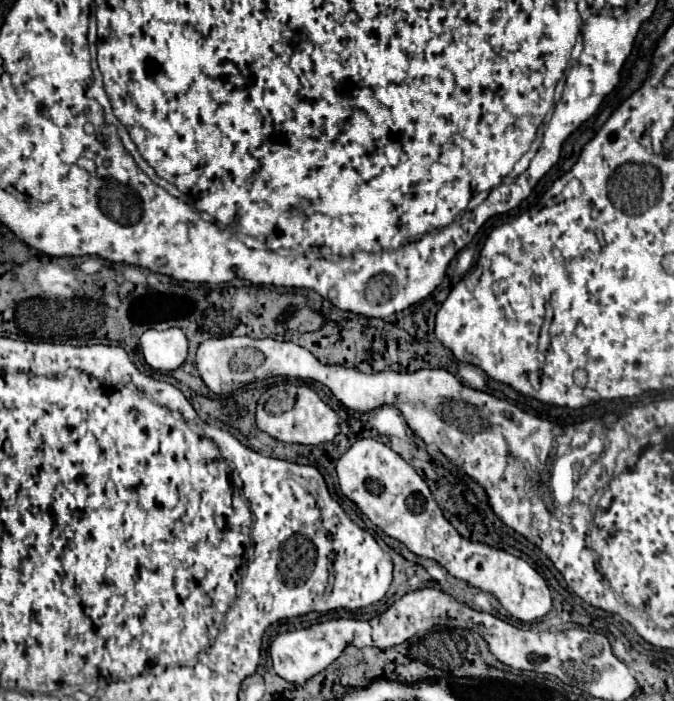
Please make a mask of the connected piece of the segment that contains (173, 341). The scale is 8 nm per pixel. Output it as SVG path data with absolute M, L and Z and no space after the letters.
M168 328L168 330L146 330L140 338L140 350L144 354L144 360L150 368L154 370L162 370L162 372L170 372L176 370L188 356L188 344L186 344L186 336L182 334L182 330L178 328Z

